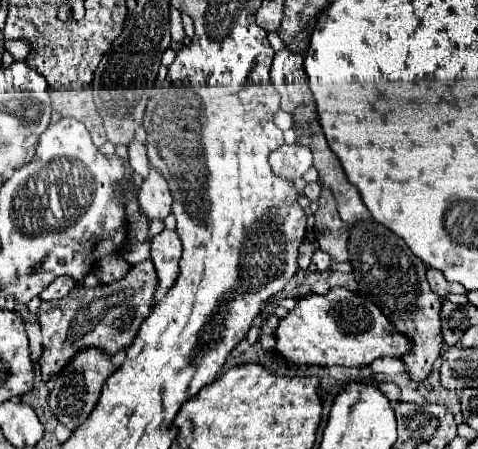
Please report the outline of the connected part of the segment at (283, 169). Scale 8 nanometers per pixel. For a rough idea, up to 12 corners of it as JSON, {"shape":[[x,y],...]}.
{"shape":[[282,144],[270,154],[280,178],[302,178],[312,152],[302,144]]}

